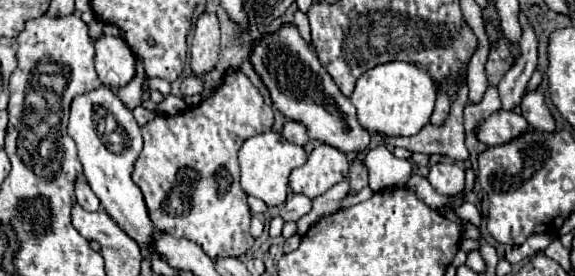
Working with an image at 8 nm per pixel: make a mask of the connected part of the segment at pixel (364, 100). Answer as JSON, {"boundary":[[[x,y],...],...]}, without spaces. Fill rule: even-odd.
{"boundary":[[[387,62],[379,64],[359,76],[351,102],[357,108],[359,124],[367,132],[383,136],[413,136],[429,122],[435,106],[435,84],[433,80],[413,64],[407,62]]]}

